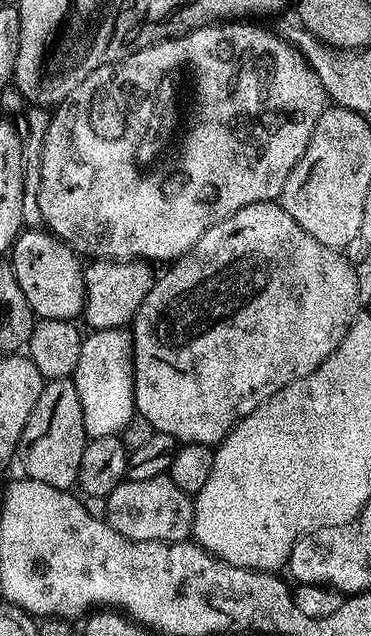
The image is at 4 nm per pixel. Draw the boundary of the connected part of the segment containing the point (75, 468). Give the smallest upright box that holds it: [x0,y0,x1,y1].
[18,378,88,489]

